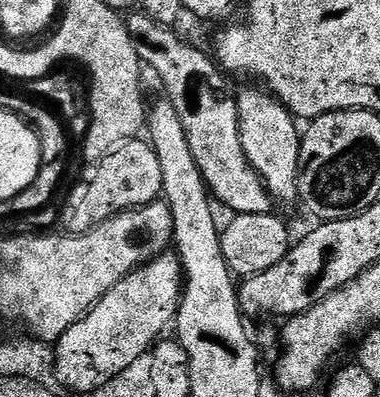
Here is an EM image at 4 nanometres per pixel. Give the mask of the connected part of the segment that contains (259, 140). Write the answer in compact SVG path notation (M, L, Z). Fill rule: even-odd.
M256 89L239 90L236 93L238 103L238 123L240 124L240 138L242 139L242 151L246 151L246 159L252 165L252 169L264 180L264 185L277 202L297 200L296 184L300 174L300 143L301 130L296 130L297 118L289 113L285 105L280 104L275 97L267 92L259 93Z

